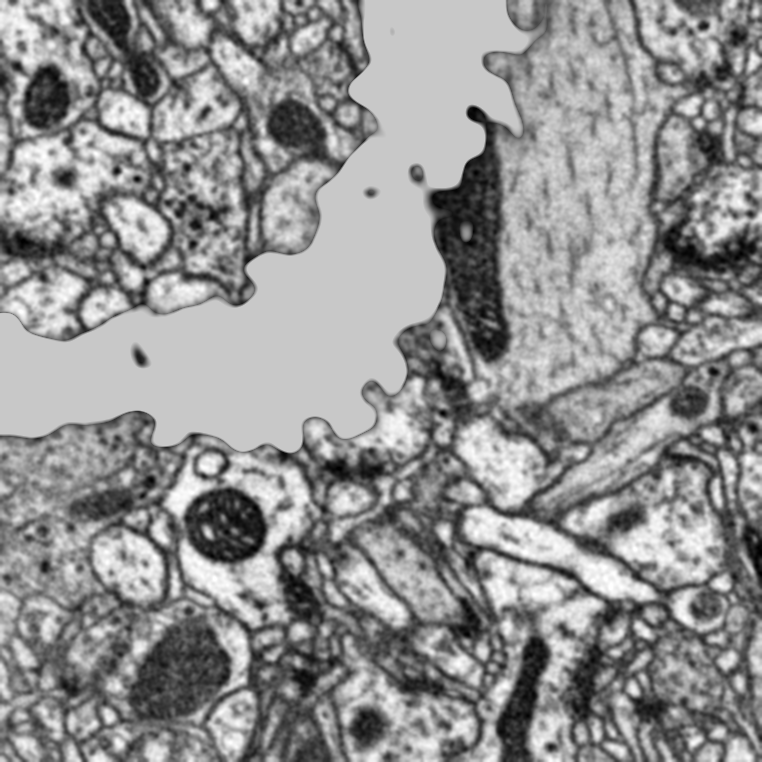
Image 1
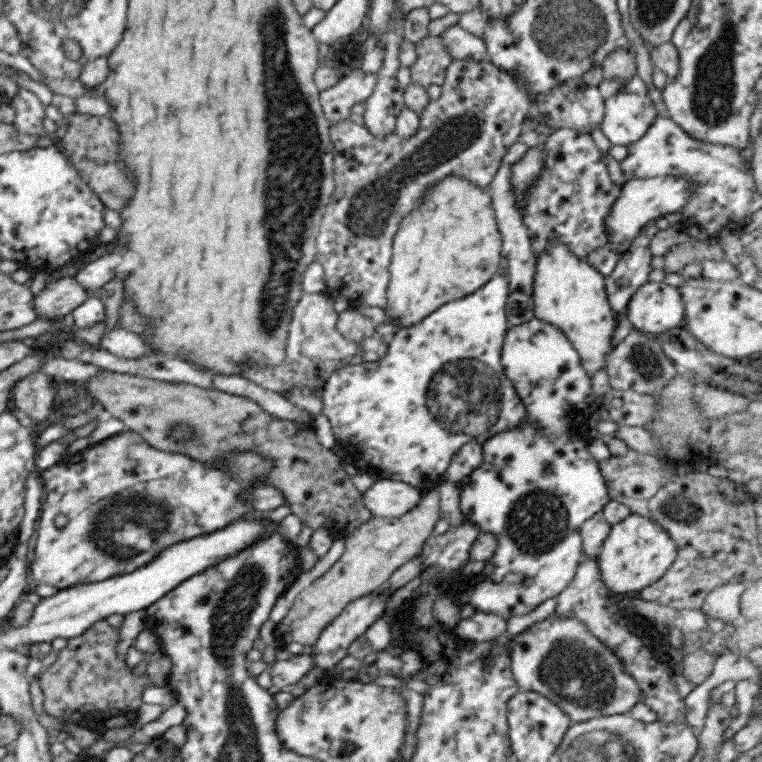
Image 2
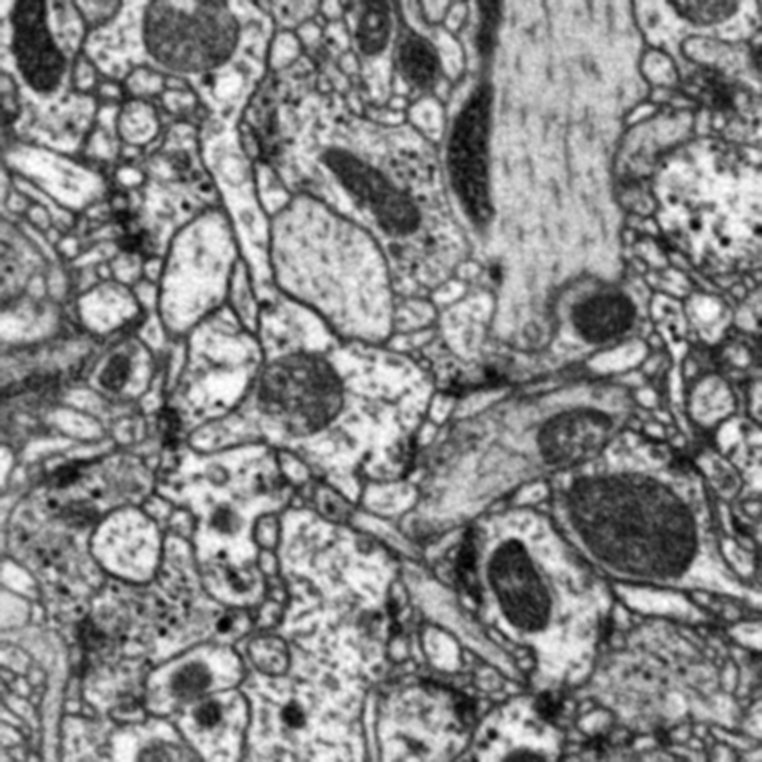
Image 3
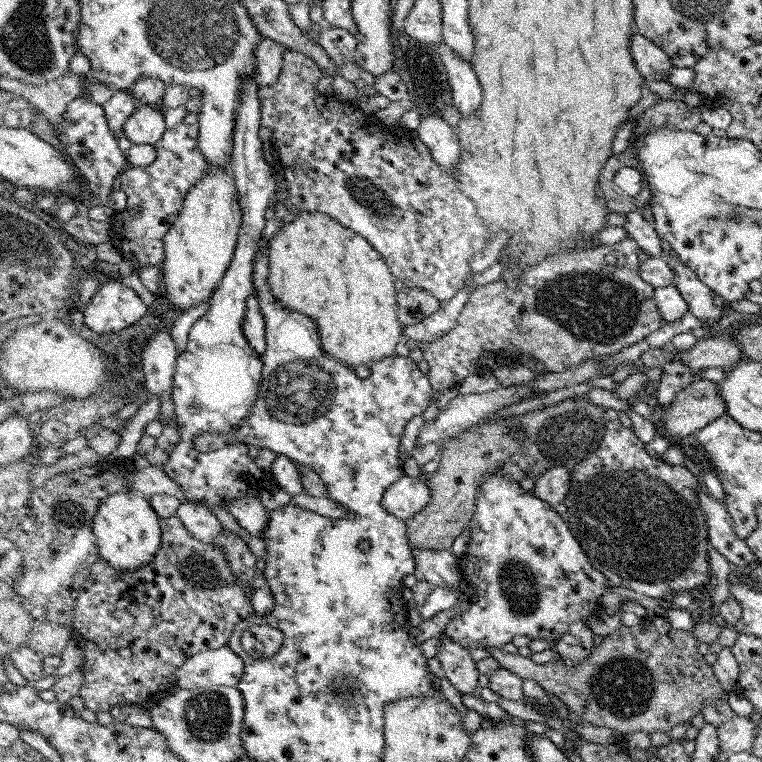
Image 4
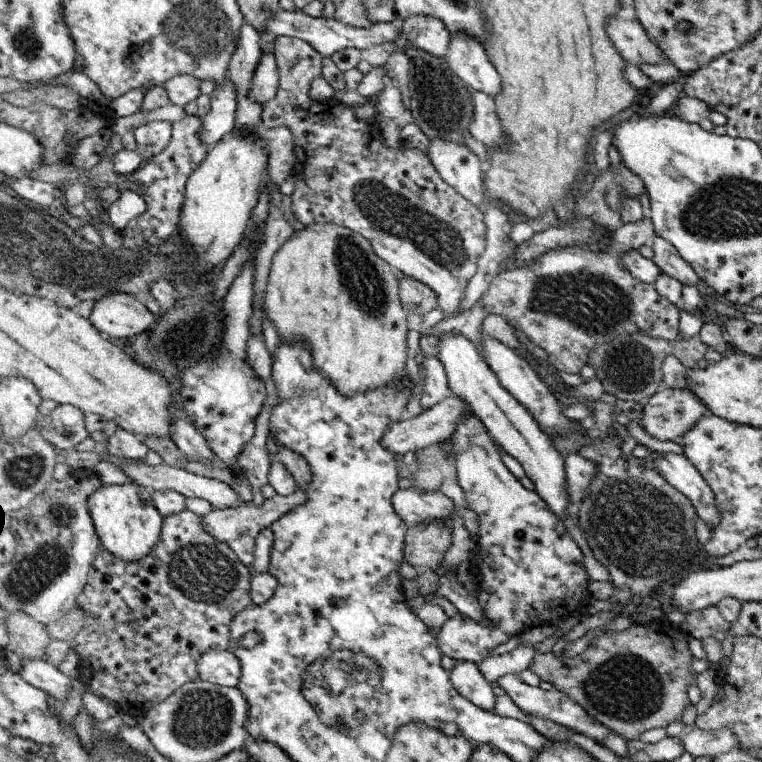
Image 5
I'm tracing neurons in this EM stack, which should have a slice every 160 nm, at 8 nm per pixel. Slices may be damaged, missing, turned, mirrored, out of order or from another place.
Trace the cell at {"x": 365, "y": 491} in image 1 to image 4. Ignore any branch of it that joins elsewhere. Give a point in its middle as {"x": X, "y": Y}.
{"x": 406, "y": 498}

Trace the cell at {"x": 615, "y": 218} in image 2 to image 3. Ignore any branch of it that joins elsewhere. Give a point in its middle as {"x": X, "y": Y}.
{"x": 72, "y": 185}

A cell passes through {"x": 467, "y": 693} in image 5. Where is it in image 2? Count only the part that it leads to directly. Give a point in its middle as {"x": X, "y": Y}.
{"x": 332, "y": 646}

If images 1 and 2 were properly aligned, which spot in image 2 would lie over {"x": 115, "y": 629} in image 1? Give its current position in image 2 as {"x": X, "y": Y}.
{"x": 646, "y": 629}

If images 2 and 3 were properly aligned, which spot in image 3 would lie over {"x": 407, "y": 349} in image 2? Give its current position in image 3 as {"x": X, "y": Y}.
{"x": 354, "y": 349}

